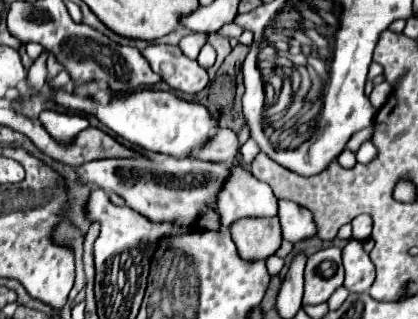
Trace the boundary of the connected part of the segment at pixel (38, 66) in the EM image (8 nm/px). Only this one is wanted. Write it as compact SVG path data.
M42 51L42 53L38 55L38 59L34 59L32 67L28 69L28 81L26 81L26 87L28 87L28 89L40 91L40 87L44 85L46 77L48 77L46 59L48 59L48 51Z

